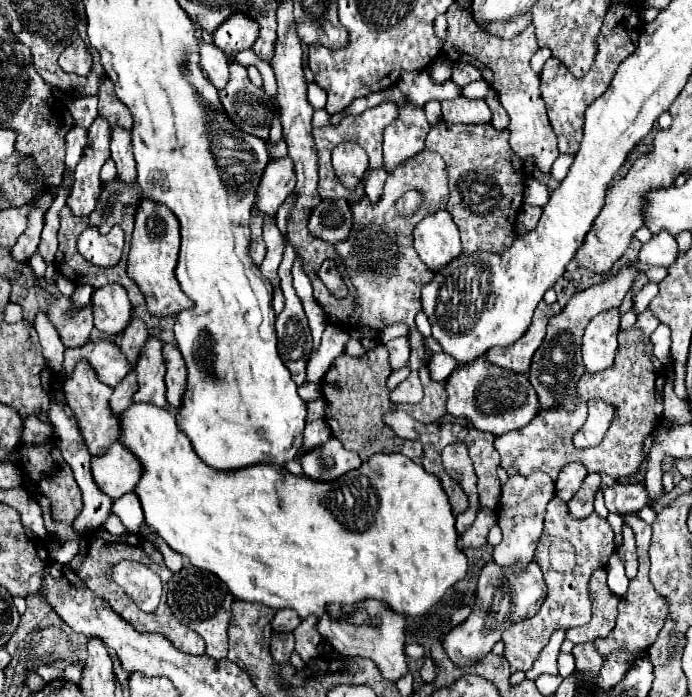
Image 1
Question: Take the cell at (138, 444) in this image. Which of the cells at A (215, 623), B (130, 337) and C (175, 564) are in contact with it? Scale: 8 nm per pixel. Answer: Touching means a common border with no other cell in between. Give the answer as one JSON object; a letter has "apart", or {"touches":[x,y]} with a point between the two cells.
{"A":{"touches":[214,575]},"B":"apart","C":{"touches":[172,548]}}

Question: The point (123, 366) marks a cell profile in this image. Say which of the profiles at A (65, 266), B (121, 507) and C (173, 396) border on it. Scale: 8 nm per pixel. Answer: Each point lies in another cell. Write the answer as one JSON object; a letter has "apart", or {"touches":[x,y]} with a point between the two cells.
{"A":"apart","B":"apart","C":"apart"}

